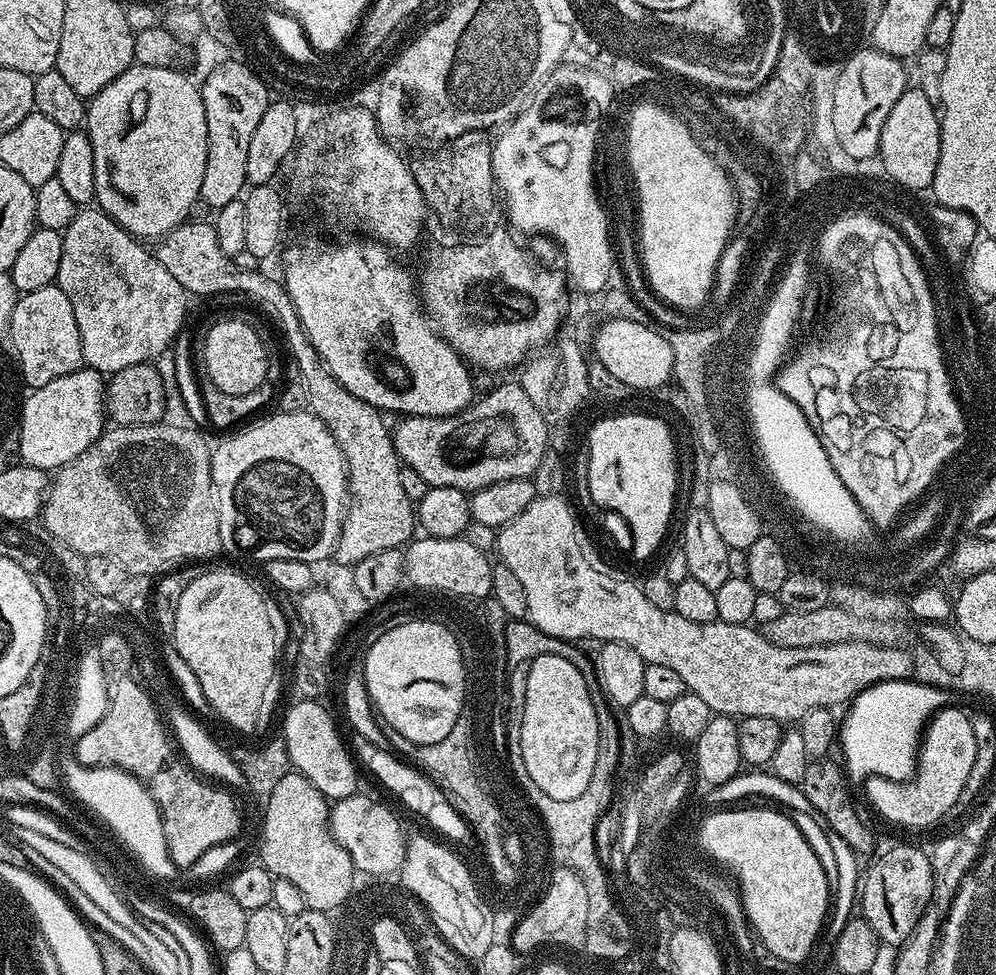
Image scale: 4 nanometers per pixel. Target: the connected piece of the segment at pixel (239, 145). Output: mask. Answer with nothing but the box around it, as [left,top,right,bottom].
[199,60,266,210]

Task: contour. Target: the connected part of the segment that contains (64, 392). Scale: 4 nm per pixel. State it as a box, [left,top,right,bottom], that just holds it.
[19,366,106,470]

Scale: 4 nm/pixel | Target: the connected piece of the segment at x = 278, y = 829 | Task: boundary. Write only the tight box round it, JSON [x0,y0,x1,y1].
[259,770,357,913]

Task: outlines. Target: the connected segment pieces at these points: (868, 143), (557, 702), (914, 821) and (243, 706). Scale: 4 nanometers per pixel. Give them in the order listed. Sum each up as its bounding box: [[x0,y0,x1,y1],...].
[[836,47,909,162],[519,653,598,800],[862,706,976,830],[172,568,288,738]]

